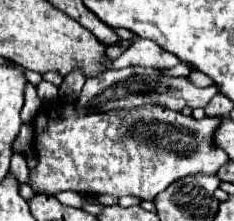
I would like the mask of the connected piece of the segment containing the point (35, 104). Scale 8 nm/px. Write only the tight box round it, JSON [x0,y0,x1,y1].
[20,83,44,123]

